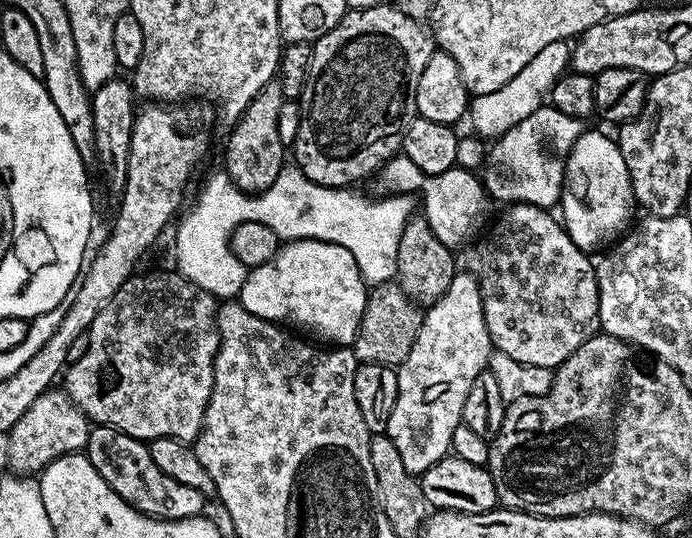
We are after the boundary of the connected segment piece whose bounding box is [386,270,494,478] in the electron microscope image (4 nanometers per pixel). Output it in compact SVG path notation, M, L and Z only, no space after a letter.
M467 270L457 271L454 282L450 282L450 290L438 298L424 312L422 330L418 330L418 338L410 350L408 357L398 366L398 398L394 402L394 410L390 413L387 436L394 446L398 446L398 455L410 475L417 478L424 475L430 466L434 466L443 456L449 455L454 438L454 430L464 419L466 394L470 394L470 382L478 378L489 367L489 360L494 349L492 339L486 330L486 318L482 310L482 294L480 283Z

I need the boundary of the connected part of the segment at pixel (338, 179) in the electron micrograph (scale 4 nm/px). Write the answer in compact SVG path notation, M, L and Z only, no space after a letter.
M381 2L369 8L353 8L345 11L344 16L338 22L338 26L334 26L334 30L330 30L325 36L318 38L312 44L310 70L306 78L304 93L300 95L298 101L300 105L300 121L298 122L298 134L294 145L294 151L296 151L295 167L300 168L302 174L306 174L306 178L310 178L310 182L318 182L327 188L356 186L359 185L356 184L359 180L364 180L367 176L369 178L375 177L384 164L404 147L404 135L408 129L408 123L416 115L418 78L422 78L422 70L426 70L426 62L430 62L430 54L433 51L434 41L431 31L417 17L408 15L395 3L387 4L387 2Z

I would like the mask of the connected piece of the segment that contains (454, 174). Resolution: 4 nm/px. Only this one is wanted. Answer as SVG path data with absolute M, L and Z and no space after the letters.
M457 166L442 174L426 175L422 182L420 196L427 201L424 217L434 231L434 236L447 248L456 250L465 241L466 244L471 243L489 219L492 202L483 181L475 176L471 169Z

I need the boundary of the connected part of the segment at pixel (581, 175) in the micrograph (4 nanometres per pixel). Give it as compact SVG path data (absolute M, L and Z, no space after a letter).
M582 132L578 142L571 148L564 171L560 218L568 237L578 247L592 250L592 247L608 239L611 241L623 235L629 229L628 222L637 206L619 143L602 132Z

